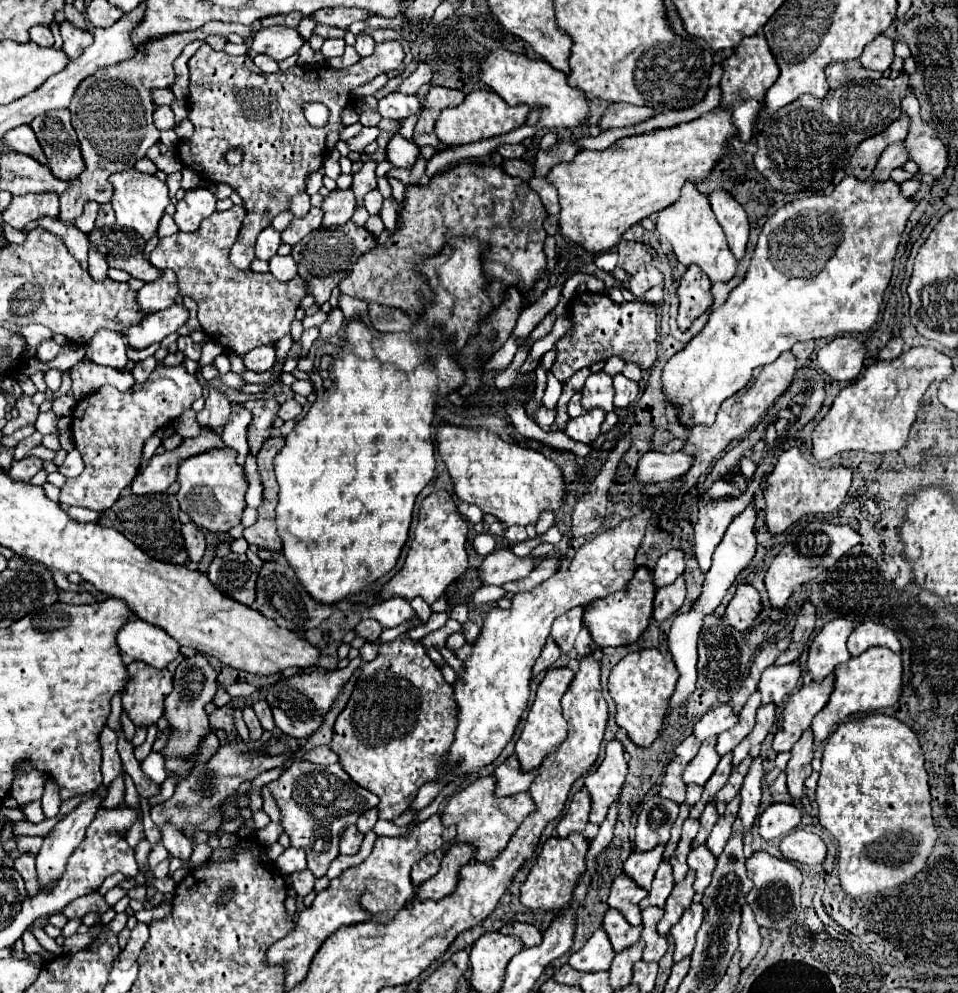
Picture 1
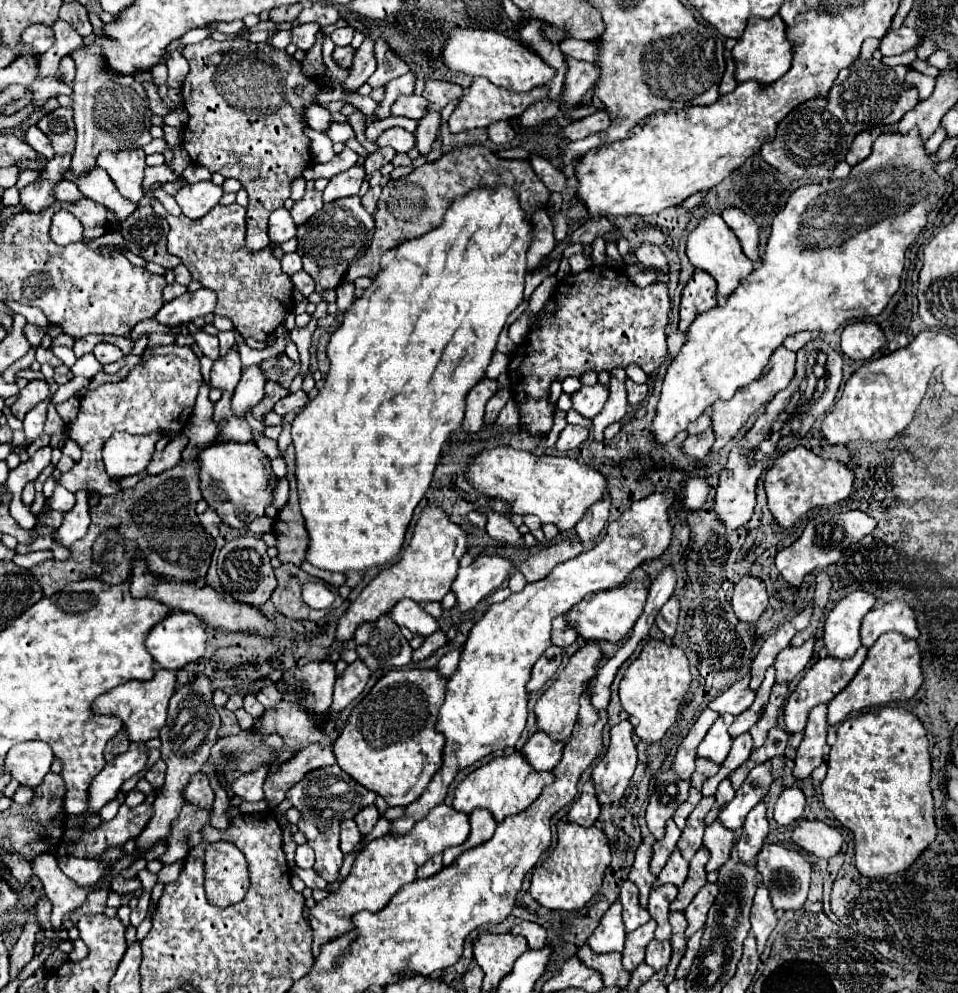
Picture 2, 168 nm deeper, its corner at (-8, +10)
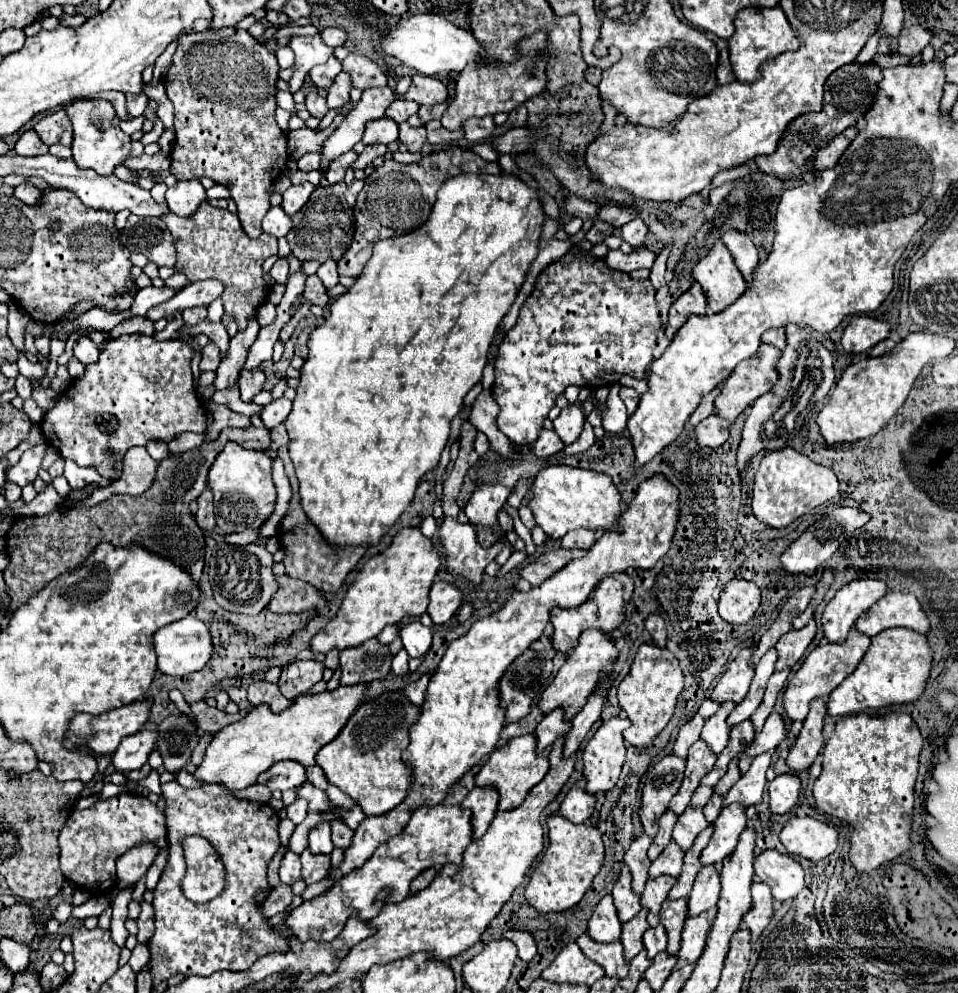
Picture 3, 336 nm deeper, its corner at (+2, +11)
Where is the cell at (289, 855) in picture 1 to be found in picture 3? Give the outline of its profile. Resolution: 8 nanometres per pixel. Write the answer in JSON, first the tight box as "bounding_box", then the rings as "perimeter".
{"bounding_box":[279,850,301,884],"perimeter":[[[289,850],[281,862],[279,876],[283,884],[293,884],[297,878],[301,878],[301,856]]]}

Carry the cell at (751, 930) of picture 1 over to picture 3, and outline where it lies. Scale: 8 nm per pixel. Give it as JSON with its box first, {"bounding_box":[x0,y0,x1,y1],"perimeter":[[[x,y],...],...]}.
{"bounding_box":[743,882,773,942],"perimeter":[[[753,882],[751,894],[753,894],[753,906],[745,914],[743,922],[751,930],[751,942],[755,942],[761,936],[761,932],[767,928],[773,916],[773,906],[771,906],[773,898],[771,898],[769,886],[765,886],[763,882]]]}

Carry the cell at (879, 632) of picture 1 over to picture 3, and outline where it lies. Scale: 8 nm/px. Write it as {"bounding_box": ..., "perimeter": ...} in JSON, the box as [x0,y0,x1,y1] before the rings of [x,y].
{"bounding_box":[855,594,929,638],"perimeter":[[[885,594],[855,622],[855,630],[867,634],[869,638],[877,636],[881,630],[897,626],[915,630],[919,634],[929,632],[929,620],[913,594]]]}

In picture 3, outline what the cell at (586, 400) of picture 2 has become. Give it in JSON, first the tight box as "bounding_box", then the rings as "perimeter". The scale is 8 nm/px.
{"bounding_box":[553,402,585,444],"perimeter":[[[575,402],[575,404],[565,406],[563,408],[563,414],[559,414],[559,418],[553,422],[555,432],[559,434],[559,438],[565,444],[571,444],[571,442],[577,440],[583,424],[585,424],[585,412],[583,412],[581,402]]]}

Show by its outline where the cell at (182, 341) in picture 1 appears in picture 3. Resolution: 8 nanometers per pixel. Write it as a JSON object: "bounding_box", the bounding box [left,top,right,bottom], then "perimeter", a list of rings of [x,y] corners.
{"bounding_box":[199,342,219,370],"perimeter":[[[209,342],[203,350],[201,350],[201,364],[199,364],[199,368],[201,370],[217,370],[217,366],[219,366],[219,350],[217,350],[217,346],[213,344],[213,342]]]}

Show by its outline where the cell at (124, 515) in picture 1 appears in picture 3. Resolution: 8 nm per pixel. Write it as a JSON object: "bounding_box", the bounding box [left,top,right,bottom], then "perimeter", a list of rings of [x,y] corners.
{"bounding_box":[3,426,269,616],"perimeter":[[[255,426],[225,428],[221,430],[217,440],[203,442],[199,448],[187,450],[183,454],[169,454],[159,462],[151,488],[147,488],[141,496],[111,496],[93,508],[57,508],[41,518],[19,516],[7,532],[9,566],[3,574],[7,592],[13,598],[7,616],[11,616],[11,612],[23,606],[41,588],[45,588],[53,578],[77,568],[83,560],[87,560],[93,554],[93,550],[101,542],[109,542],[121,548],[133,544],[141,546],[153,554],[159,554],[161,558],[169,558],[185,572],[189,572],[189,576],[195,582],[199,582],[205,556],[205,536],[203,530],[197,526],[193,514],[189,512],[189,504],[205,490],[207,470],[211,468],[219,450],[229,440],[245,448],[265,450],[269,448],[269,430]]]}

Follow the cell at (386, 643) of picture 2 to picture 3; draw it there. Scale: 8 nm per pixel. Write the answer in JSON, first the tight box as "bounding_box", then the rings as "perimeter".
{"bounding_box":[341,638,393,686],"perimeter":[[[377,638],[363,642],[361,646],[353,646],[341,652],[341,686],[365,684],[377,678],[385,678],[391,672],[393,654],[389,646],[381,644]]]}

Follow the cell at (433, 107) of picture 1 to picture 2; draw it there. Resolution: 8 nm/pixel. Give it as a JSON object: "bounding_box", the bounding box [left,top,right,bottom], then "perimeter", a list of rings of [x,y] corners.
{"bounding_box":[423,81,463,111],"perimeter":[[[425,81],[423,97],[429,101],[431,111],[441,111],[451,99],[459,99],[463,95],[463,89],[459,85],[447,83],[447,81]]]}

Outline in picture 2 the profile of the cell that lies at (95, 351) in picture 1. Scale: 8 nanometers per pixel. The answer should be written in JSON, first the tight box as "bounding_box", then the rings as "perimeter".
{"bounding_box":[93,343,123,365],"perimeter":[[[99,343],[99,345],[95,345],[93,355],[95,355],[95,359],[97,359],[99,363],[103,363],[103,365],[115,363],[115,361],[119,361],[119,359],[123,357],[121,349],[115,347],[115,345],[109,345],[109,343]]]}

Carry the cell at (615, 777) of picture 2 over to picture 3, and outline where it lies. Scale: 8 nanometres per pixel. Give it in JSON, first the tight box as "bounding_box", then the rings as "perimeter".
{"bounding_box":[583,718,629,794],"perimeter":[[[611,718],[595,732],[583,752],[583,776],[587,778],[589,794],[611,790],[625,762],[623,730],[629,728],[627,718]]]}

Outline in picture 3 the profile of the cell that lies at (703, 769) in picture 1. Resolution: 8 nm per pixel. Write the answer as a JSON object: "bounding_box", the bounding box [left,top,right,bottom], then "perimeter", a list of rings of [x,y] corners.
{"bounding_box":[701,702,733,754],"perimeter":[[[733,702],[721,704],[719,710],[717,710],[717,714],[713,714],[713,716],[705,722],[705,726],[703,726],[703,730],[701,730],[701,740],[703,740],[709,748],[713,748],[715,754],[721,754],[721,750],[727,746],[729,726],[725,724],[725,720],[727,720],[727,716],[729,716],[731,710],[733,710]]]}

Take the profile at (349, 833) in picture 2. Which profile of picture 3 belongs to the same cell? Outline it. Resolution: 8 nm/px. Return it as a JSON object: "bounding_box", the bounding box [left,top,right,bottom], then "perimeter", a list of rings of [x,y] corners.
{"bounding_box":[309,822,333,854],"perimeter":[[[319,822],[317,826],[311,828],[311,832],[309,832],[309,848],[315,854],[331,854],[333,852],[331,824],[329,822]]]}

